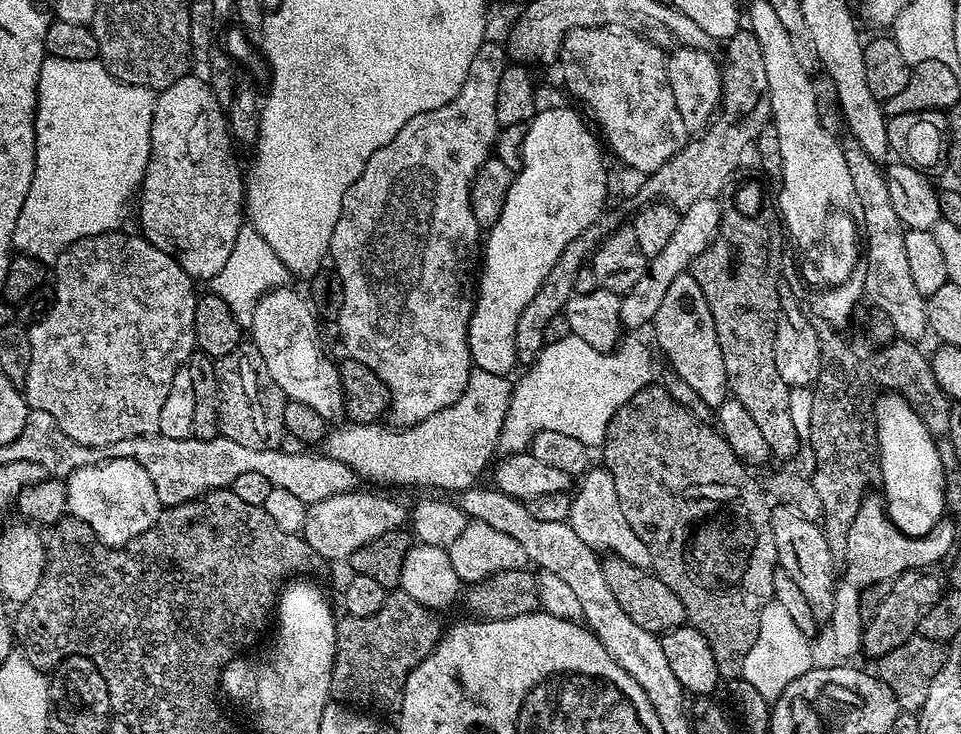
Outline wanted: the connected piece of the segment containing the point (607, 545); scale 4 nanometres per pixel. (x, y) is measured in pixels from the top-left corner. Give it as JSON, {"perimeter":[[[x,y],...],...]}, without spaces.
{"perimeter":[[[603,466],[589,467],[580,477],[580,485],[572,496],[572,505],[568,515],[568,525],[582,538],[582,542],[590,550],[601,556],[618,560],[623,569],[634,572],[648,572],[650,558],[646,558],[646,550],[638,546],[638,534],[626,522],[626,514],[622,514],[622,506],[618,502],[618,490],[614,487],[614,478]]]}

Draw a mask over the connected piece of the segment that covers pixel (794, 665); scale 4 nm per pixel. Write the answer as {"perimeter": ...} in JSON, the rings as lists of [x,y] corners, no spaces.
{"perimeter":[[[770,602],[762,609],[758,622],[758,638],[751,642],[750,650],[743,653],[738,672],[769,702],[777,700],[782,690],[786,690],[786,686],[794,682],[794,678],[802,678],[802,674],[806,674],[813,667],[809,637],[804,636],[802,630],[798,630],[797,624],[781,604]]]}

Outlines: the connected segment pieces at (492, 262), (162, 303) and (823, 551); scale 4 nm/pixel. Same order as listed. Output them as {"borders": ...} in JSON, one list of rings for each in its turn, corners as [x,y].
{"borders":[[[[541,107],[527,123],[525,142],[520,150],[520,171],[513,175],[512,185],[506,194],[506,202],[502,206],[502,214],[498,214],[498,218],[492,223],[492,227],[487,229],[486,239],[482,244],[482,263],[478,268],[478,291],[472,306],[472,317],[468,323],[468,346],[472,355],[472,363],[476,368],[486,370],[490,374],[508,376],[511,373],[511,368],[517,367],[514,330],[518,326],[518,314],[522,314],[522,310],[526,310],[526,302],[530,302],[530,298],[534,298],[534,294],[538,294],[538,286],[542,286],[542,278],[546,278],[546,274],[550,274],[550,266],[554,266],[554,262],[558,262],[562,250],[566,250],[566,246],[570,246],[570,242],[574,242],[574,238],[578,238],[578,234],[582,234],[591,224],[595,224],[605,211],[604,200],[609,199],[606,190],[606,163],[604,164],[604,156],[600,153],[600,148],[602,149],[601,141],[593,129],[592,132],[584,125],[583,118],[572,108]]],[[[124,230],[99,232],[97,236],[87,236],[64,249],[54,261],[56,267],[56,285],[51,285],[52,302],[47,312],[39,320],[29,323],[26,331],[29,340],[29,368],[22,387],[29,409],[50,414],[56,424],[82,448],[104,448],[110,443],[122,442],[135,436],[150,436],[158,429],[158,414],[162,412],[162,402],[170,391],[170,382],[174,374],[181,371],[182,365],[196,348],[194,334],[194,310],[196,309],[197,285],[191,276],[174,262],[158,246],[150,243],[143,234],[127,236]]],[[[776,506],[772,510],[772,529],[778,567],[786,570],[790,578],[794,578],[794,582],[806,597],[810,610],[814,610],[817,621],[827,621],[836,601],[838,564],[827,545],[823,527],[815,520],[802,518],[791,508]]]]}

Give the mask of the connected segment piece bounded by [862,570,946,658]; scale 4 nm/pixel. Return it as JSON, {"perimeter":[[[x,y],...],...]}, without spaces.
{"perimeter":[[[913,570],[903,572],[891,581],[890,587],[885,591],[882,602],[871,609],[864,626],[864,642],[862,645],[863,655],[879,658],[890,654],[894,646],[902,646],[912,636],[917,635],[922,614],[938,598],[944,595],[945,585],[940,585],[940,580],[932,570]]]}

